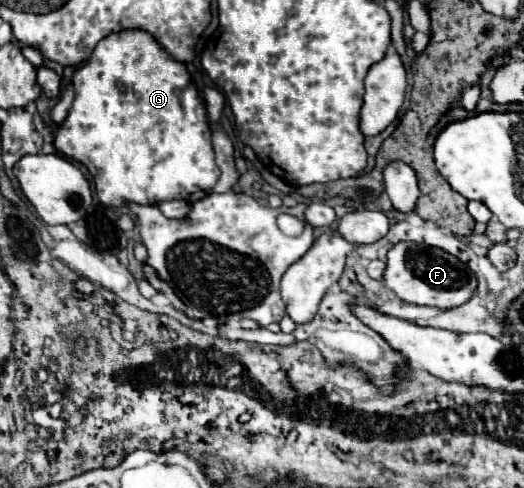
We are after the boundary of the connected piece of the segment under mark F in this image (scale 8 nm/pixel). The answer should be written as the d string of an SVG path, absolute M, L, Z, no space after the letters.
M399 242L395 244L389 254L389 268L383 272L383 282L389 290L397 294L399 300L417 306L431 306L439 310L451 310L461 306L469 296L473 296L477 288L475 274L459 262L455 256L439 250L439 248L425 248L415 242Z

